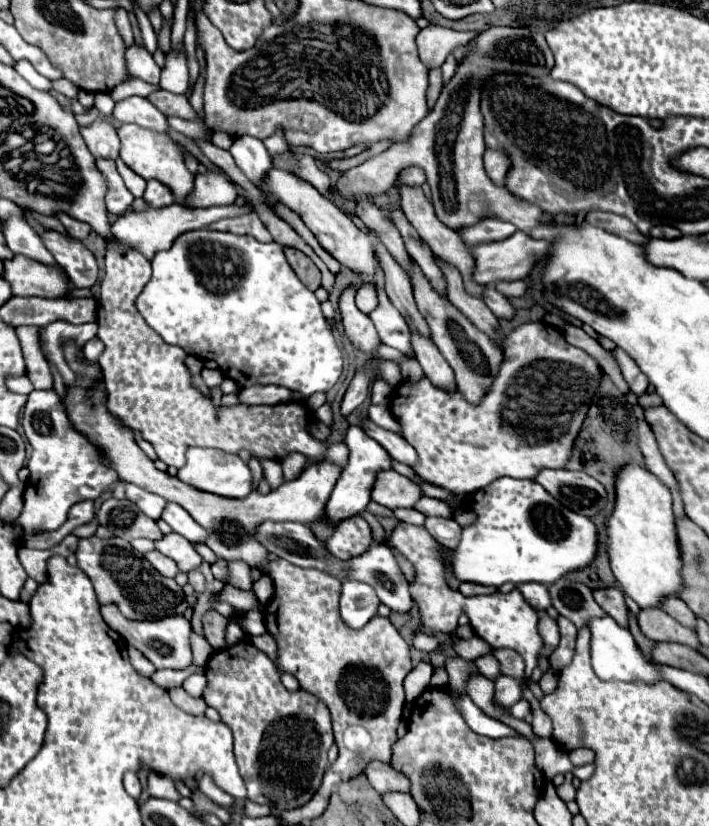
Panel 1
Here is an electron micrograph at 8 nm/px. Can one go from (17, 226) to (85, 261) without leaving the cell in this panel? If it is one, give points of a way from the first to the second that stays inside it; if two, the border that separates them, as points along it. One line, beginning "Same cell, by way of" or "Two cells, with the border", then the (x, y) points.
Two cells, with the border (40, 236), (41, 240), (43, 241), (43, 244), (45, 245), (45, 248), (47, 248), (47, 250), (53, 255), (55, 262), (58, 264), (58, 267)

